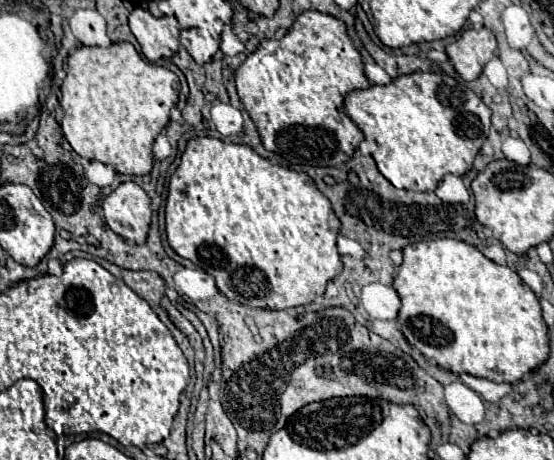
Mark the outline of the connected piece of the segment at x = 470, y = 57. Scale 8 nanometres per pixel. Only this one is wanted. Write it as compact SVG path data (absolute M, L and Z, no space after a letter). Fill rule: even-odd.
M469 28L447 46L447 56L463 80L475 80L483 66L495 56L497 40L489 28Z

